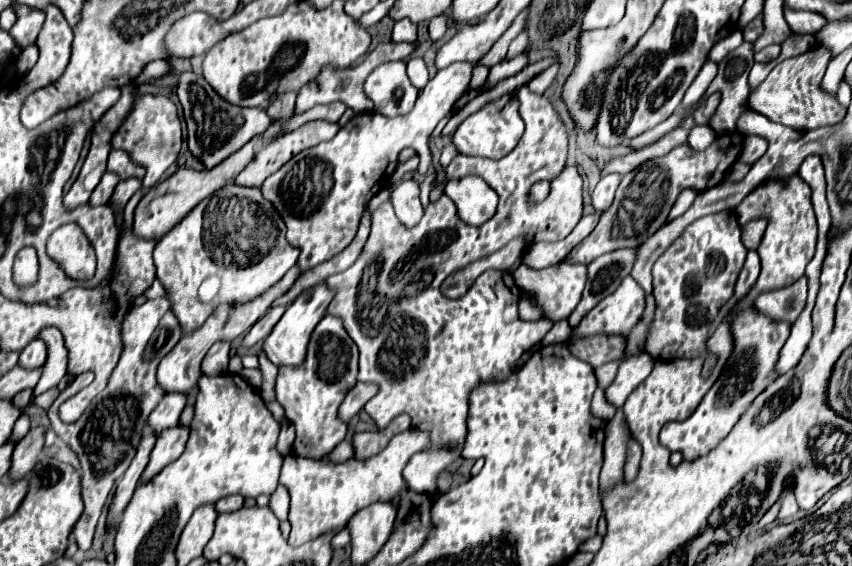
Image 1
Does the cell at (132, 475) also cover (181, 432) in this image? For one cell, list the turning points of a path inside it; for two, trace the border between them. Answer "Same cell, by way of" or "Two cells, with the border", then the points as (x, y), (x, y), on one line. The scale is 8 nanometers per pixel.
Two cells, with the border (139, 483), (140, 478), (143, 476), (144, 470), (147, 468), (152, 450), (154, 449), (157, 440), (157, 433)

